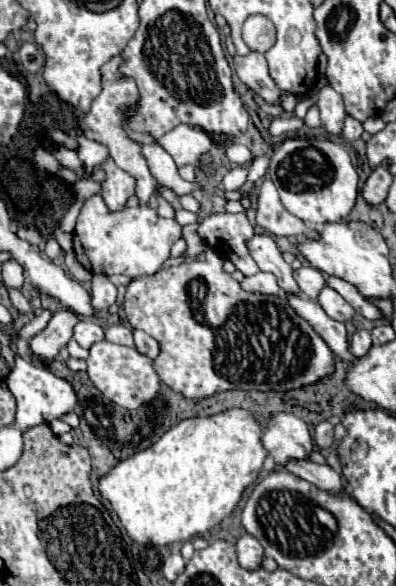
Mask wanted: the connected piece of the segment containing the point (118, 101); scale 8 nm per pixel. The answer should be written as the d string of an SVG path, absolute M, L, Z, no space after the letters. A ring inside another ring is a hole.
M118 55L118 57L112 57L106 65L102 65L102 93L92 101L90 113L78 115L78 129L86 139L106 145L110 151L110 157L116 161L116 165L120 169L124 169L126 173L130 173L132 177L136 177L138 205L146 205L154 193L156 183L154 183L150 169L146 165L146 159L142 155L142 143L130 139L128 129L126 129L126 109L130 109L130 105L134 105L134 101L138 101L138 87L134 85L134 81L130 81L130 77L126 77L120 71L122 61L124 61L124 55Z

